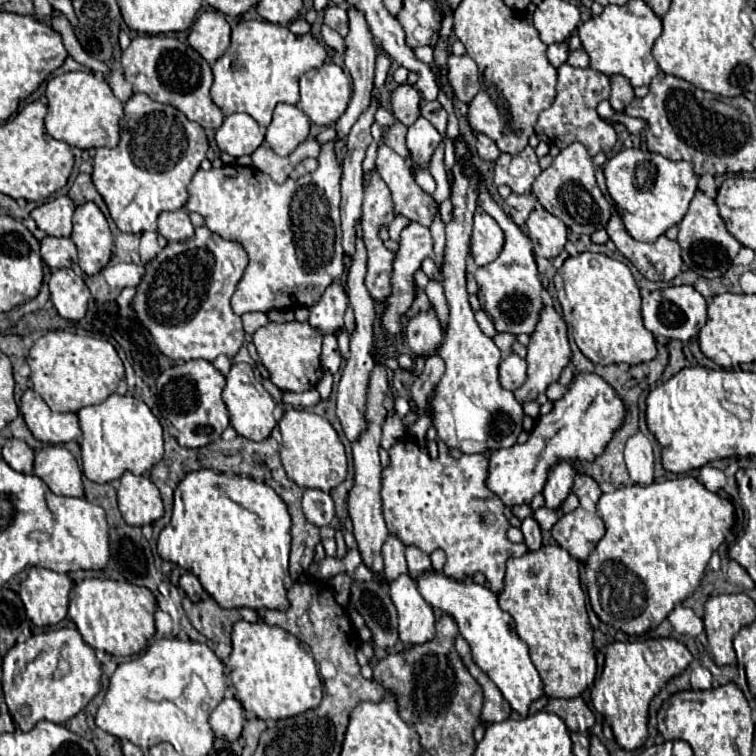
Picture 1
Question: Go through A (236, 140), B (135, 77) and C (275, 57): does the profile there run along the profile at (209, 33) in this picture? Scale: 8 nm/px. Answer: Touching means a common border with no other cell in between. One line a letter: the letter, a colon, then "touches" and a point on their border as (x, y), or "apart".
A: apart
B: touches (197, 52)
C: touches (227, 48)

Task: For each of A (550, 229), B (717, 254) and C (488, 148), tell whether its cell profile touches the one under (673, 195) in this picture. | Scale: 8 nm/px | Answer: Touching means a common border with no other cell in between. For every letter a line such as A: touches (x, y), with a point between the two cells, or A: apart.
A: apart
B: touches (688, 207)
C: apart

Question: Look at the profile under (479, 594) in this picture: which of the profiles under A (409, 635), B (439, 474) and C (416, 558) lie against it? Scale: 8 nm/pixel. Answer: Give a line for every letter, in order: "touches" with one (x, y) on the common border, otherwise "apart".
A: touches (422, 595)
B: touches (452, 577)
C: touches (422, 572)

